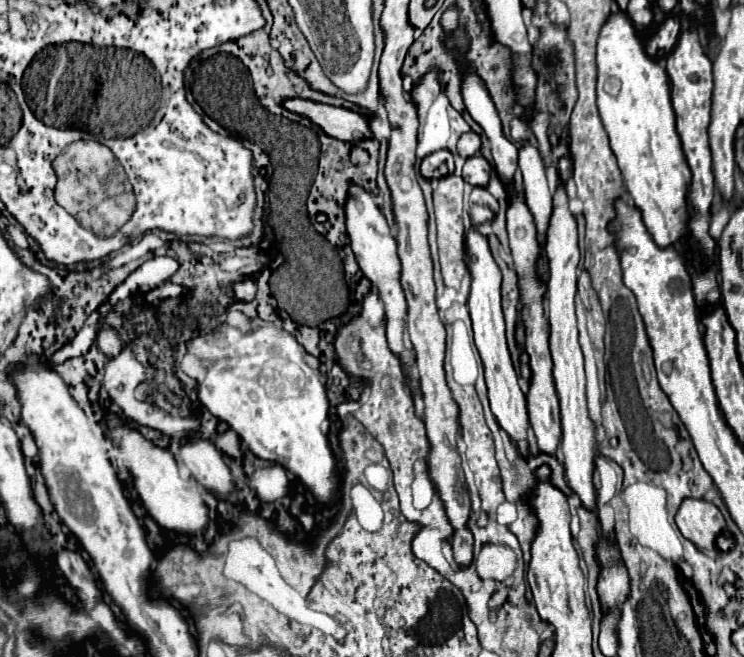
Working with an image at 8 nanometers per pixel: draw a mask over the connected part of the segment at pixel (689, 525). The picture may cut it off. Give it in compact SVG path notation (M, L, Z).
M685 498L677 510L675 522L681 534L697 548L715 552L715 538L725 528L719 508L703 498Z

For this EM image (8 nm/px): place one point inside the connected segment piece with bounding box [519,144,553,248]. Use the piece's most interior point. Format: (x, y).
(531, 165)

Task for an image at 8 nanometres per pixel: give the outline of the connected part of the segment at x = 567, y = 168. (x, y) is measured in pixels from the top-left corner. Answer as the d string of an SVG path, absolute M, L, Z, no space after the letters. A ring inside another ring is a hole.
M563 156L563 158L557 160L557 172L559 172L559 180L563 184L571 178L571 174L573 174L573 160L571 160L571 156Z

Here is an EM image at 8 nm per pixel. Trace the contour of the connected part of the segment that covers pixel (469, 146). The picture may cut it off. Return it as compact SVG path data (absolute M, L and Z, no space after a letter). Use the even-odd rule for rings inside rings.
M475 132L463 134L463 136L459 138L459 142L457 142L457 152L459 152L459 156L463 156L463 158L475 156L475 154L479 152L479 148L481 148L481 140L479 140L479 136L477 136Z

